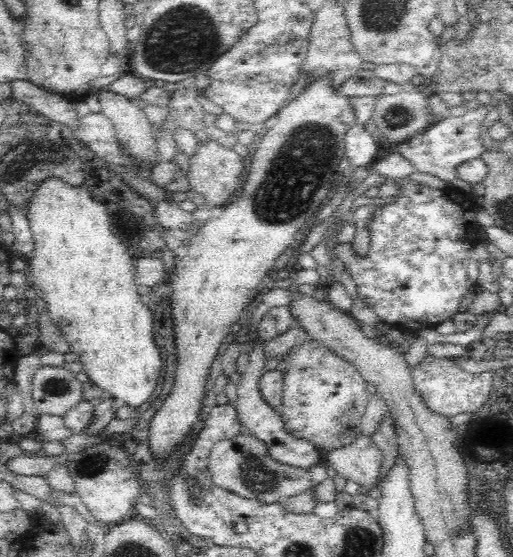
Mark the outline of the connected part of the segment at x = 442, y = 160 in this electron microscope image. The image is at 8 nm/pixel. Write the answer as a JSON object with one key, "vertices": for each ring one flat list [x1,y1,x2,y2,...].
{"vertices":[[485,106,478,110,469,110,463,116,451,115,445,119,435,121,425,133,414,135,406,142,397,145,397,151,409,163,412,163,413,169,417,173,433,175,445,183,446,187,451,187,451,183,457,183,456,169,462,163,477,159,480,153,485,149,483,146,482,134,479,132,481,122,486,116]]}

